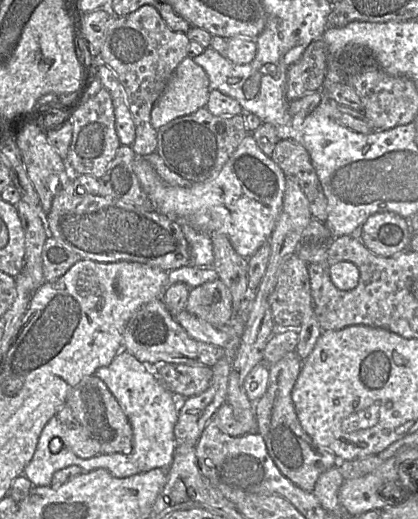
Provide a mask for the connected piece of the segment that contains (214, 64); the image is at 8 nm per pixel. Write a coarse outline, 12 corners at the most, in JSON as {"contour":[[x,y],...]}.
{"contour":[[211,47],[193,61],[209,77],[211,90],[230,96],[248,81],[230,73],[248,76],[256,70],[238,70],[231,61]]}

